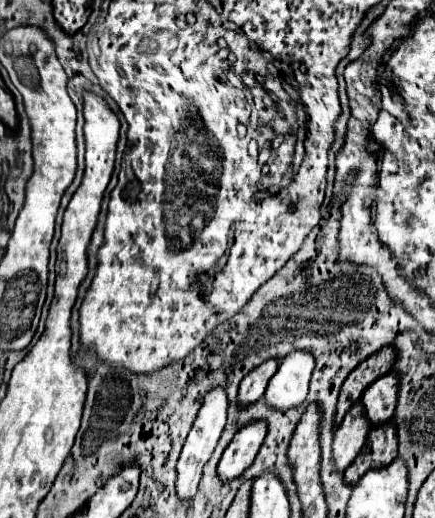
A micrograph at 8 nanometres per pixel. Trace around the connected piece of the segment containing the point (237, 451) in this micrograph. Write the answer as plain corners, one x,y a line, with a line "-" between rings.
261,419
241,427
227,445
227,449
223,451
223,457
219,461
219,477
223,481
239,477
249,467
249,463
253,463
265,435
267,435
267,423

